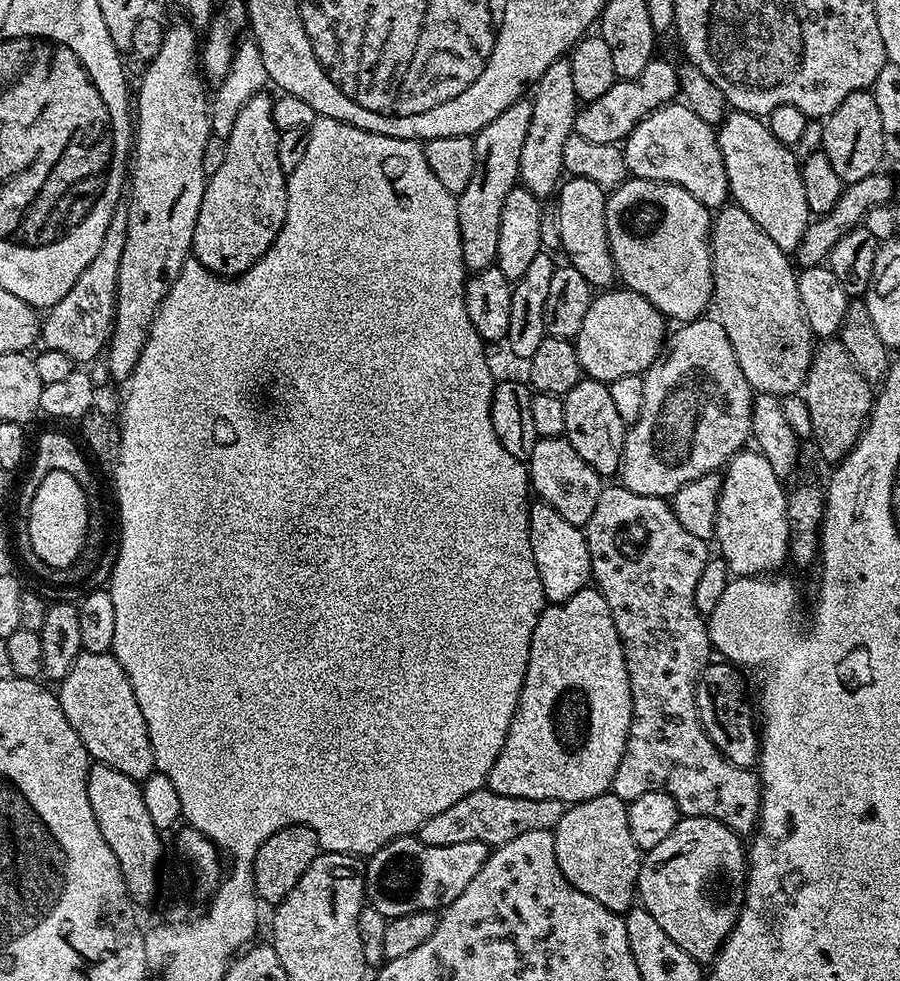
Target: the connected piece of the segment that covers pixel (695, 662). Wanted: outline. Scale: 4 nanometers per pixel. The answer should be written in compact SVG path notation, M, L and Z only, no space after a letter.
M623 486L615 487L601 487L598 506L594 506L594 514L590 514L586 525L590 562L592 563L592 580L595 588L602 594L602 598L606 598L606 606L610 606L612 611L614 626L618 630L620 641L624 647L626 670L630 678L630 694L632 695L632 721L628 731L628 741L626 742L626 750L624 751L622 762L614 774L614 782L610 789L611 795L625 802L630 802L634 798L642 798L642 794L647 792L665 792L670 794L670 798L674 798L674 802L678 802L681 817L705 816L722 822L737 834L745 834L744 832L748 832L747 834L755 833L760 823L761 787L759 775L751 768L736 768L734 762L730 762L716 749L714 742L710 742L696 709L696 684L700 681L700 675L704 673L705 668L708 667L714 656L708 625L695 602L698 578L702 578L702 570L710 559L709 545L702 538L694 538L694 534L690 534L690 530L686 530L686 526L682 526L682 522L678 522L671 503L665 497L634 494L634 490L629 488Z

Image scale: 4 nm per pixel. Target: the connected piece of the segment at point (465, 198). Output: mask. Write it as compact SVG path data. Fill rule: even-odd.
M522 98L506 106L506 110L502 110L494 122L482 126L482 130L474 137L474 174L466 190L456 197L462 258L469 273L481 272L496 263L502 206L506 202L506 194L517 187L520 179L522 145L526 142L526 130L530 130L531 113L531 99Z

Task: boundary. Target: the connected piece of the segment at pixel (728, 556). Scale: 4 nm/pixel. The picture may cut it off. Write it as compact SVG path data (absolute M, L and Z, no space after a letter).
M741 450L728 461L722 472L720 501L716 504L715 543L720 543L719 555L728 564L733 577L776 574L789 559L788 554L788 492L783 488L782 477L774 474L774 466L759 450Z

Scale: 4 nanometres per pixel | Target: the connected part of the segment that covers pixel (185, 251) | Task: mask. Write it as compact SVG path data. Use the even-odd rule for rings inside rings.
M191 23L176 24L167 29L162 42L162 50L158 50L158 54L153 60L147 61L144 77L140 80L140 94L138 96L138 114L134 120L134 161L130 166L130 192L132 188L132 196L128 200L129 204L129 226L126 230L125 252L122 254L121 268L118 270L117 276L117 315L115 317L115 325L112 327L110 349L108 357L111 362L112 378L116 382L127 381L128 375L134 370L134 366L138 362L138 358L142 354L144 344L148 340L148 334L152 330L152 319L156 316L156 311L160 308L160 303L166 298L166 294L170 290L170 286L178 278L178 274L184 269L184 264L190 258L192 252L192 239L194 238L194 226L198 222L198 206L202 206L202 194L206 177L203 172L202 154L206 147L207 138L210 133L209 125L209 107L210 98L208 94L204 94L206 89L205 79L202 77L202 69L198 63L198 36L196 40L197 29Z

